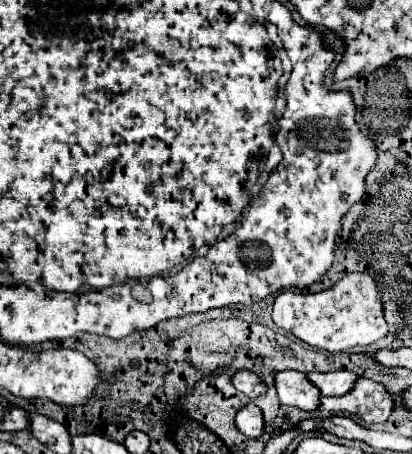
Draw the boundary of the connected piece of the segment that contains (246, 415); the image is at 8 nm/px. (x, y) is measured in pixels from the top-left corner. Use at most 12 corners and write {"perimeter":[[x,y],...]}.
{"perimeter":[[246,404],[236,412],[236,428],[258,438],[264,418],[258,406]]}

